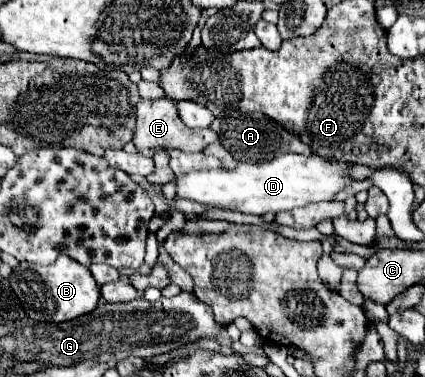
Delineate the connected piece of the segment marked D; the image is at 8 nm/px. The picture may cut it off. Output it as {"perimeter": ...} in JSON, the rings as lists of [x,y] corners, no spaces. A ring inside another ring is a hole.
{"perimeter":[[[287,153],[269,163],[251,165],[239,163],[237,169],[209,169],[191,171],[177,179],[177,197],[193,199],[205,205],[215,205],[223,209],[237,209],[243,213],[263,215],[267,211],[281,213],[295,207],[305,207],[317,201],[333,201],[339,191],[349,187],[355,179],[351,177],[351,167],[345,161],[331,161],[319,155],[297,155]]]}

